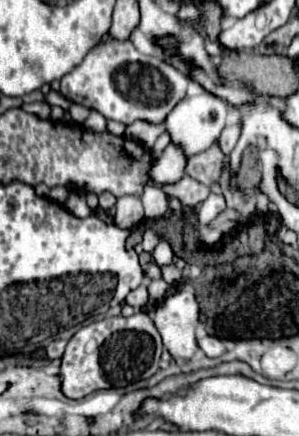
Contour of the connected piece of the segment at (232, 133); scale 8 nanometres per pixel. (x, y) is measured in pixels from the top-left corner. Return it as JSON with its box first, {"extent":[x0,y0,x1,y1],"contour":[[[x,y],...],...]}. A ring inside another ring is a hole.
{"extent":[220,121,242,155],"contour":[[[236,121],[232,125],[228,125],[224,131],[222,131],[222,137],[220,137],[220,147],[226,155],[232,153],[232,149],[236,147],[238,139],[240,139],[240,131],[242,131],[242,123]]]}

